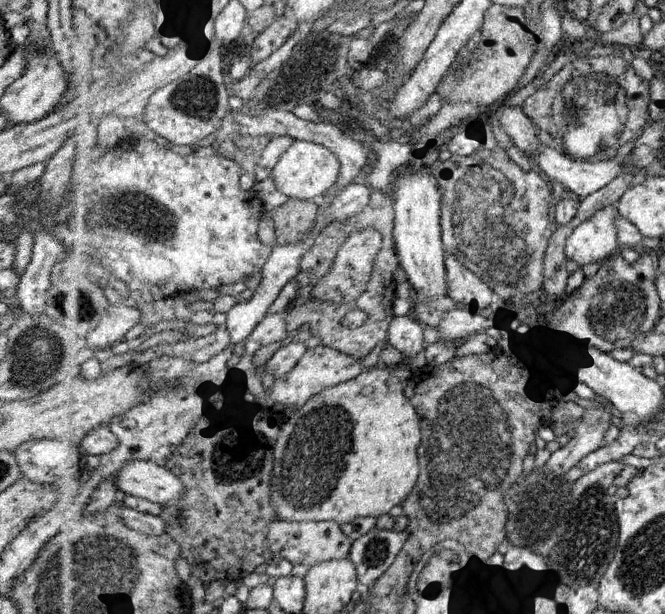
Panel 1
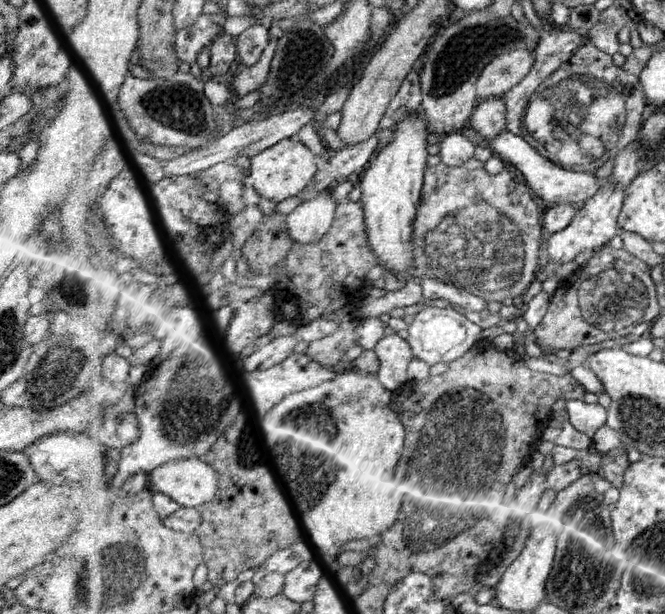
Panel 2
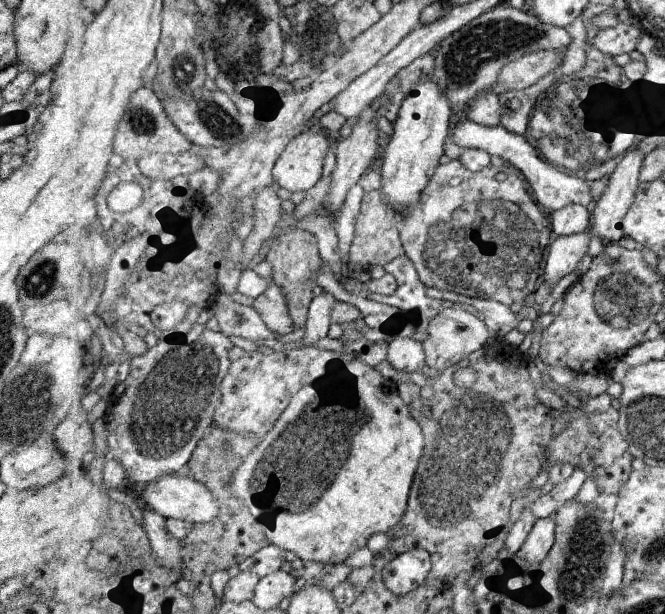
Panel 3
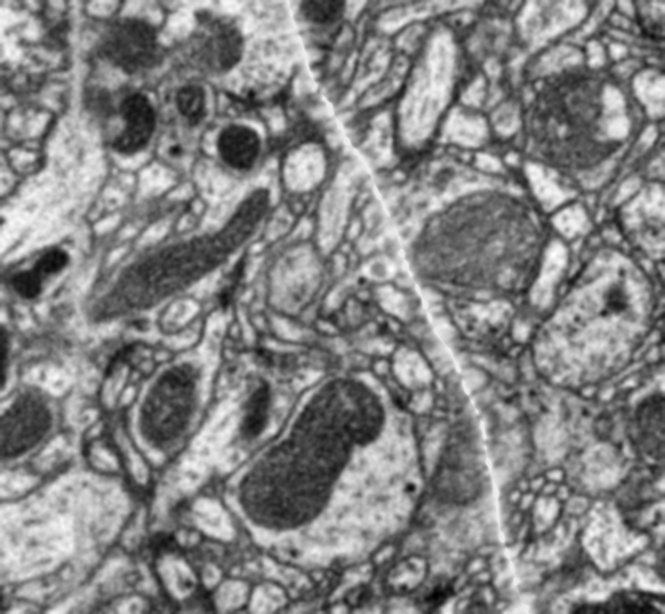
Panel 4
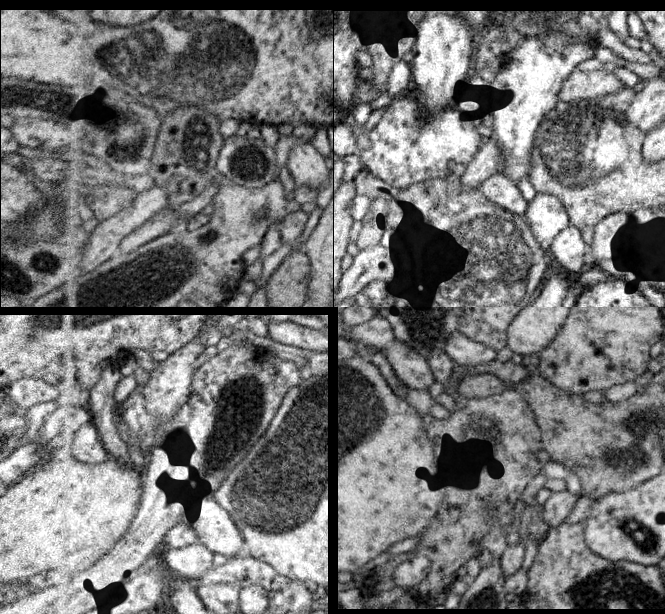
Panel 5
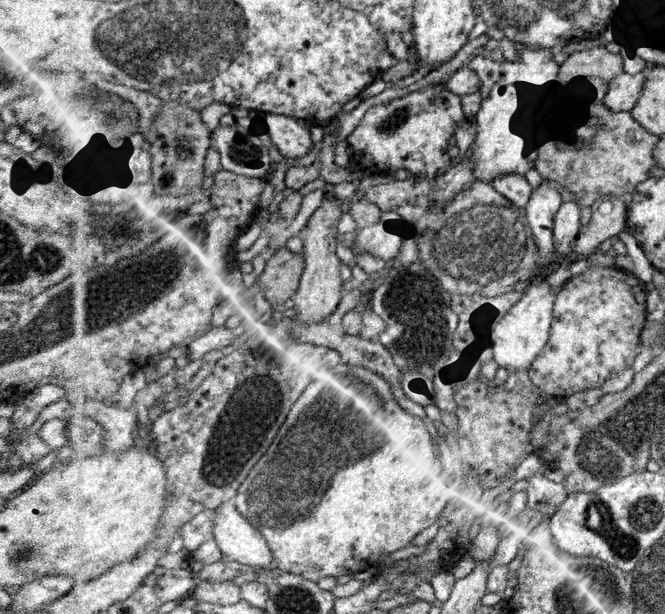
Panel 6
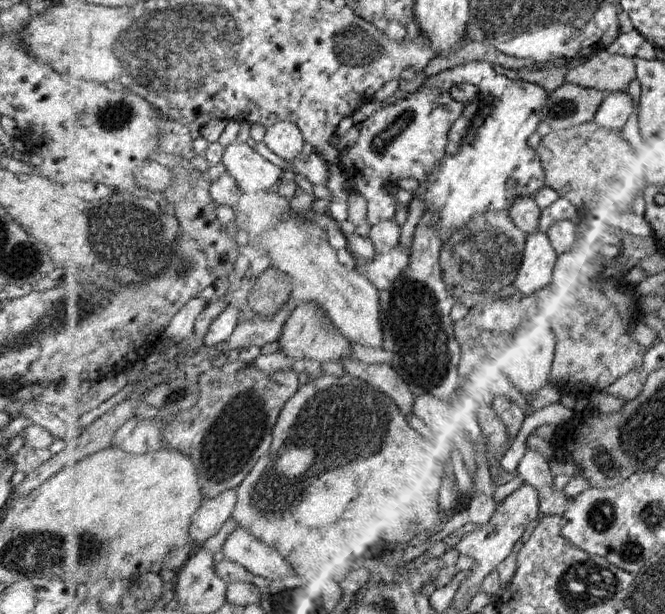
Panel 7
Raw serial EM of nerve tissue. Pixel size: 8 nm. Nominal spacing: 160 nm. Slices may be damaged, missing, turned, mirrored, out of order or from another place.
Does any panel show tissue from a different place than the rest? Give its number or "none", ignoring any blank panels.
none

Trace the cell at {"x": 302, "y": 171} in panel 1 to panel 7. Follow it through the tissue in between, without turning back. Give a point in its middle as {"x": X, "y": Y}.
{"x": 284, "y": 138}

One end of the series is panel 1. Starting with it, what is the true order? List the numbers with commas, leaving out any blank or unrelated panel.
1, 2, 3, 4, 5, 6, 7

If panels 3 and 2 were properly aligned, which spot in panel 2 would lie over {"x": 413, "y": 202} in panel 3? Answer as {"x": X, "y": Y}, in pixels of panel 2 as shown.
{"x": 400, "y": 204}

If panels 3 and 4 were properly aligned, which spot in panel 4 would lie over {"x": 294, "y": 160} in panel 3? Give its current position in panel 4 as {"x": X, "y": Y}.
{"x": 296, "y": 165}

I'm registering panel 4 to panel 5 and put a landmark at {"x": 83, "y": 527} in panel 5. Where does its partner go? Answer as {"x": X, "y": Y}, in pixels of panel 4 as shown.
{"x": 95, "y": 529}

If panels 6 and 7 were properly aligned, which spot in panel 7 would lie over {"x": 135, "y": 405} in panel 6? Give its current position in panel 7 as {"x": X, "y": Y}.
{"x": 127, "y": 405}

